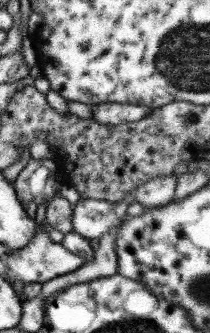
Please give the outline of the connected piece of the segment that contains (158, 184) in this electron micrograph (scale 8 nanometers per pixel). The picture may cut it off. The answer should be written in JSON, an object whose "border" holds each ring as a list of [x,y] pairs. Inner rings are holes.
{"border":[[[159,176],[134,190],[135,202],[143,208],[157,208],[175,201],[177,180],[173,177]]]}

